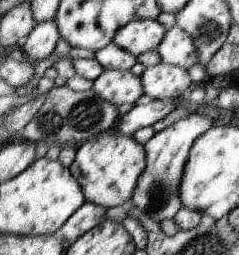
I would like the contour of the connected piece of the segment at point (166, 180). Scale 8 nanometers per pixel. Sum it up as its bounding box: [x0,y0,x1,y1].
[129,112,213,223]

